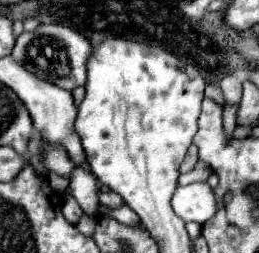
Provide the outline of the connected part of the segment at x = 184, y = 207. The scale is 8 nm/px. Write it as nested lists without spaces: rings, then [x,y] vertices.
[[[194,182],[188,186],[178,186],[172,198],[174,212],[184,222],[204,224],[216,214],[216,198],[206,182]]]

